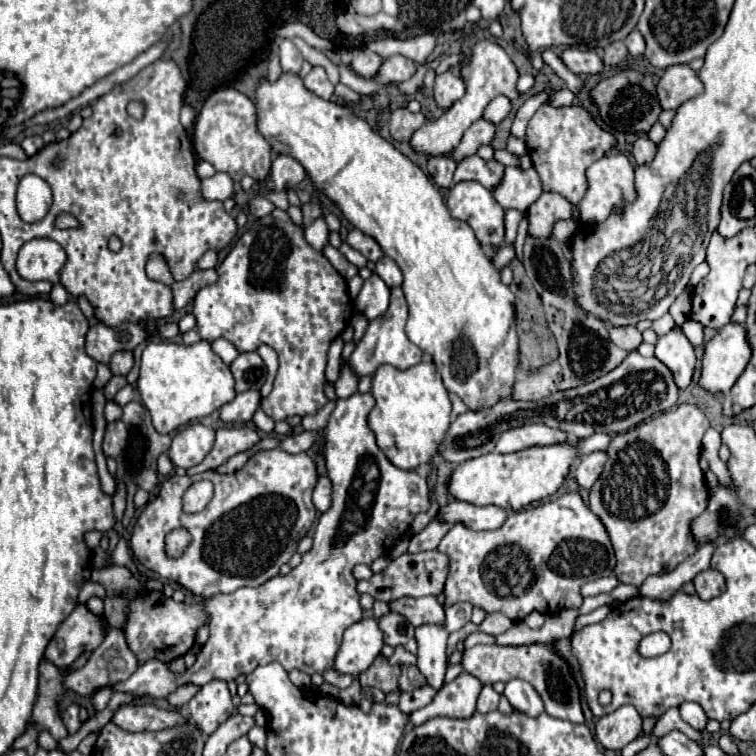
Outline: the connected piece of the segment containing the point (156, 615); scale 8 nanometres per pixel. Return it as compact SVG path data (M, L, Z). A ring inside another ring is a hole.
M145 592L131 602L131 612L123 630L127 644L137 656L139 664L149 660L151 656L169 662L177 656L183 656L193 646L195 632L203 622L207 622L207 616L201 604L175 602L173 598L163 596L163 592Z

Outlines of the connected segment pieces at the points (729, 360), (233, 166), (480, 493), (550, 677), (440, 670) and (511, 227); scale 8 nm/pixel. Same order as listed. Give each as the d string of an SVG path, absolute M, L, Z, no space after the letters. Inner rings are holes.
M725 324L707 344L701 360L699 386L711 394L725 394L745 370L751 348L745 340L745 328Z
M219 88L205 100L195 122L193 146L201 160L211 162L217 172L227 172L235 182L237 168L241 168L243 174L255 178L257 182L263 182L271 168L271 146L257 132L255 106L235 88Z
M597 432L589 438L577 440L577 444L551 444L551 446L533 446L521 452L513 454L499 454L489 452L479 458L467 460L459 464L449 480L449 492L463 502L471 502L477 506L495 504L501 508L519 510L521 506L527 506L531 502L537 502L541 498L553 496L561 484L565 482L569 468L573 462L585 454L591 454L595 450L605 450L609 444L609 434Z
M535 642L535 644L527 644L527 646L477 644L463 652L461 664L463 664L465 672L477 676L483 684L493 684L497 680L509 682L513 678L527 680L543 698L547 714L551 714L553 718L569 720L573 724L585 722L583 710L581 710L581 700L579 700L579 684L575 682L569 662L557 654L557 650L551 642Z
M419 626L415 630L415 638L419 644L417 652L417 668L427 678L427 684L443 686L445 670L447 670L447 630L441 626Z
M507 210L505 212L505 242L513 244L515 242L515 234L517 234L517 224L521 220L521 212L517 210Z

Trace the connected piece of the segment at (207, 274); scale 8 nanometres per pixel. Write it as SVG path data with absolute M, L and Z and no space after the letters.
M195 270L189 278L185 278L181 282L171 282L169 288L173 292L173 306L177 310L185 308L203 286L209 286L213 282L217 282L215 270Z

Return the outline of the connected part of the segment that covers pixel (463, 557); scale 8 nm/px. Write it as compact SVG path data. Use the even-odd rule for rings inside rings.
M577 492L563 494L529 510L511 512L505 524L497 530L475 532L463 524L457 524L443 536L439 550L451 558L451 570L445 582L449 606L455 602L471 602L485 612L503 612L515 622L523 620L533 610L555 614L561 608L579 608L583 604L581 586L601 576L613 574L615 568L615 554L609 534L605 532L601 518L589 510Z

